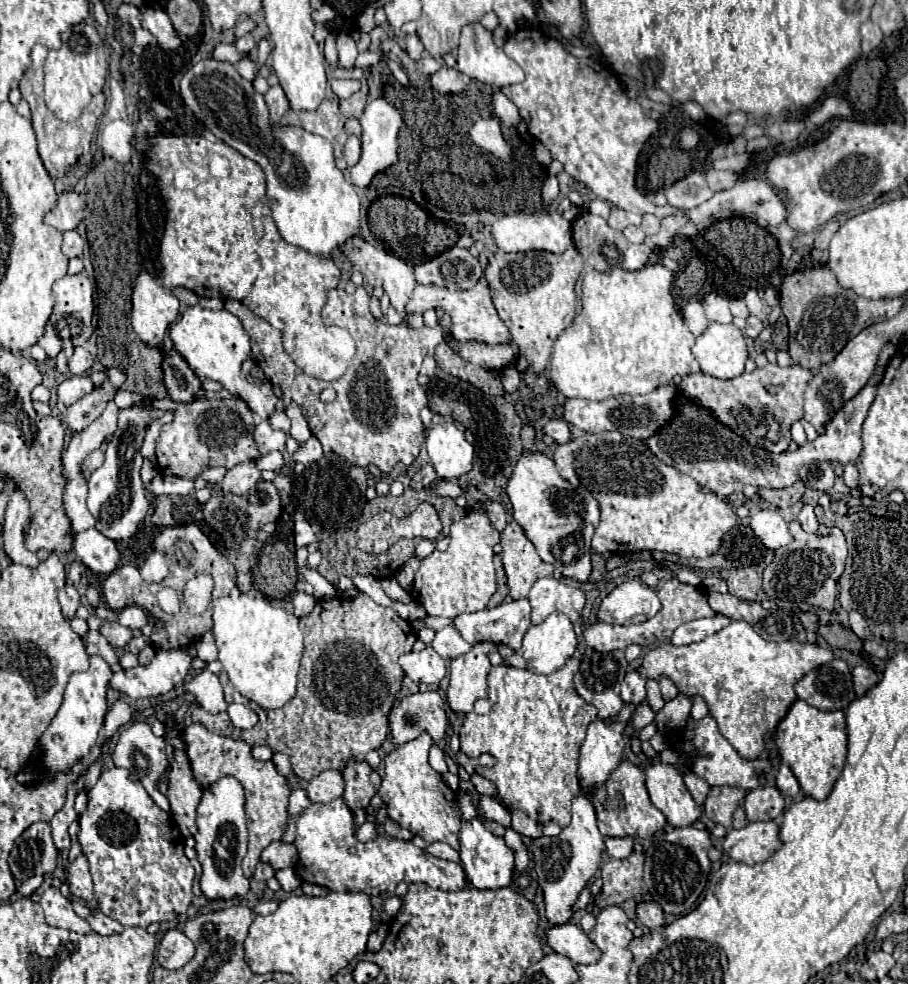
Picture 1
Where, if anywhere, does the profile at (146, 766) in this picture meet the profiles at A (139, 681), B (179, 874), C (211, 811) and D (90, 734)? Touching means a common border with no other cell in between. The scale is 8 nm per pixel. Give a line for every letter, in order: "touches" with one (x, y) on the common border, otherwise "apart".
A: apart
B: touches (144, 788)
C: apart
D: apart

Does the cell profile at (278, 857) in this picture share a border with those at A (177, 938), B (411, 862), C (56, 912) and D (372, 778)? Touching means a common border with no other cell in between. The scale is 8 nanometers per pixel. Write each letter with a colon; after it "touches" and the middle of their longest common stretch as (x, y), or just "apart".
A: apart
B: touches (296, 854)
C: apart
D: apart

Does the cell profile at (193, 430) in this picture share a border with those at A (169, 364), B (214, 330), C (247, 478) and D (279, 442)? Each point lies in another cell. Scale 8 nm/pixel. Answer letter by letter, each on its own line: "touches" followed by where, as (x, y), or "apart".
A: touches (187, 402)
B: touches (243, 400)
C: touches (241, 462)
D: touches (255, 441)

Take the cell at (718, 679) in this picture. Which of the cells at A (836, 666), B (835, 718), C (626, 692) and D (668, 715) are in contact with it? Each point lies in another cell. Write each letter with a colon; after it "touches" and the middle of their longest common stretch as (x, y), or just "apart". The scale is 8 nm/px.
A: touches (806, 673)
B: touches (783, 716)
C: touches (641, 674)
D: touches (685, 694)

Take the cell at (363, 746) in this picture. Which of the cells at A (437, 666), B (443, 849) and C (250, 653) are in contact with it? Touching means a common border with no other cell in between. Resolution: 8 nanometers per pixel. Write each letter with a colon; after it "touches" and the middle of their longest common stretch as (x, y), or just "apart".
A: touches (399, 662)
B: apart
C: touches (296, 678)

